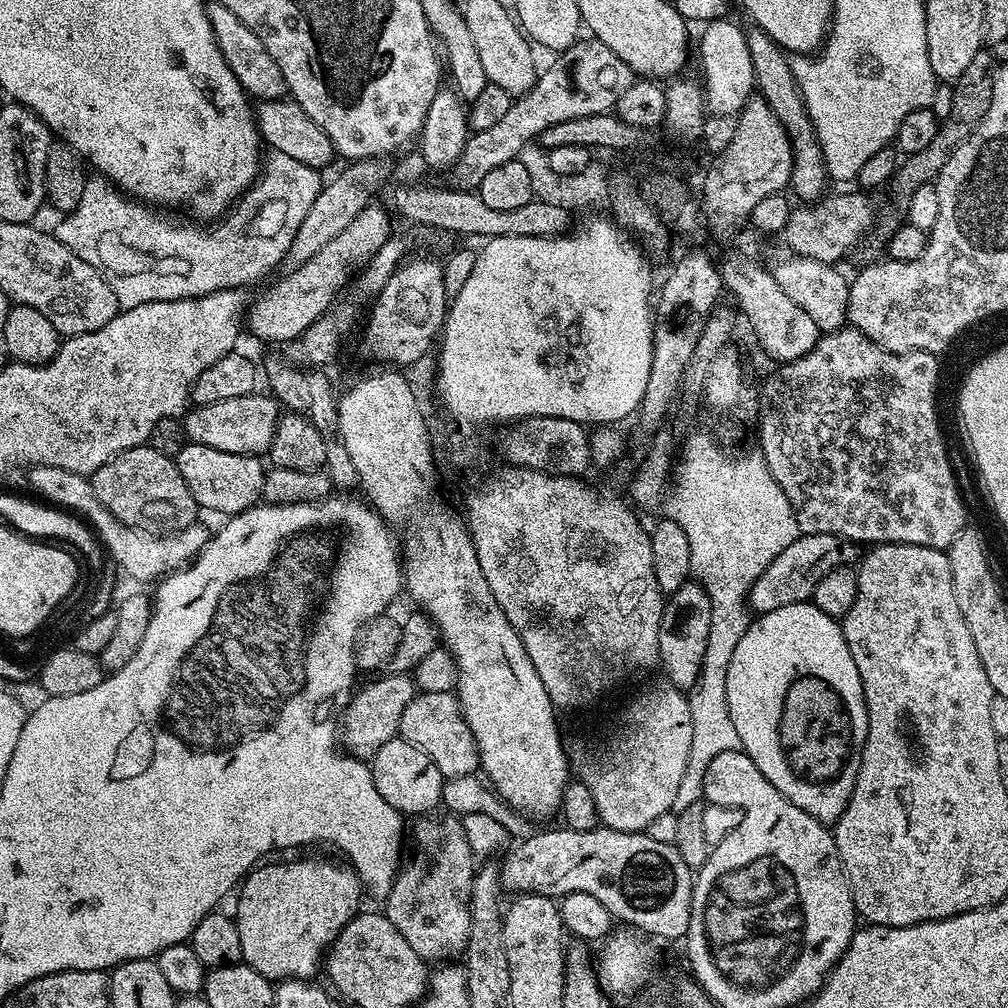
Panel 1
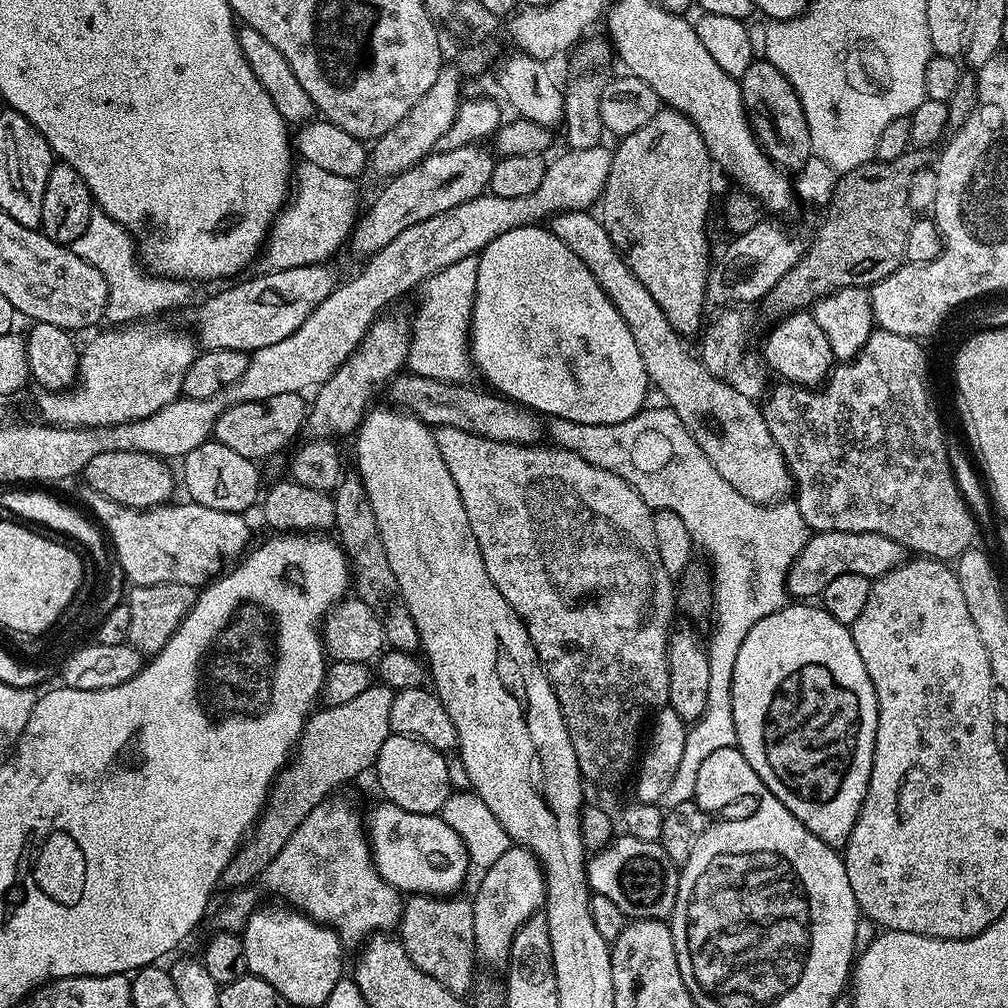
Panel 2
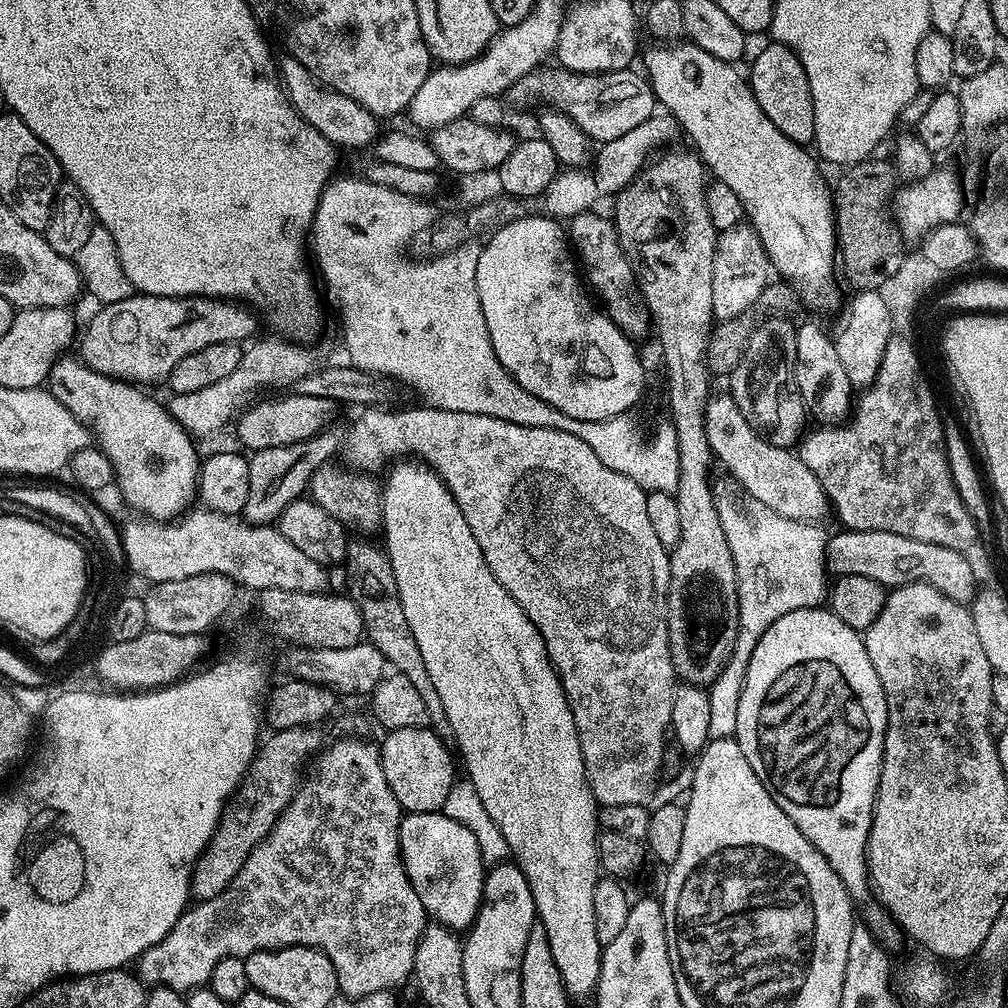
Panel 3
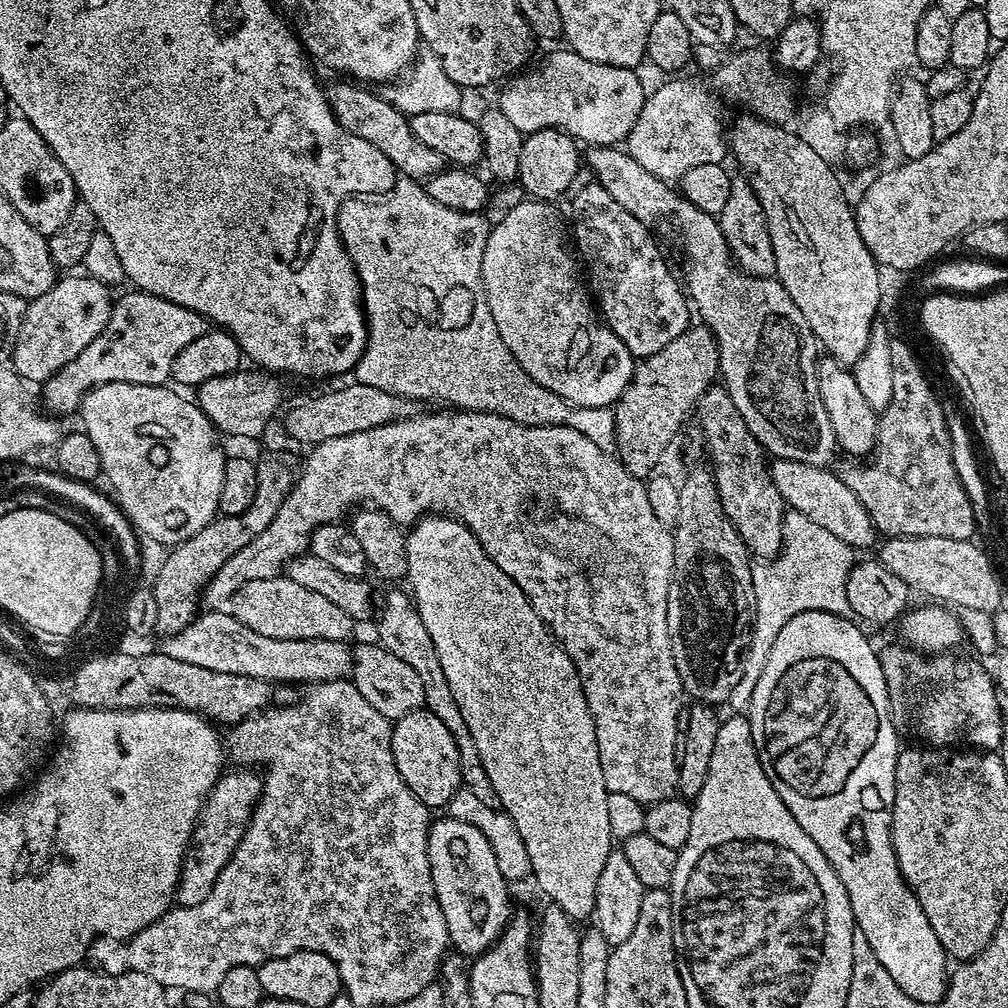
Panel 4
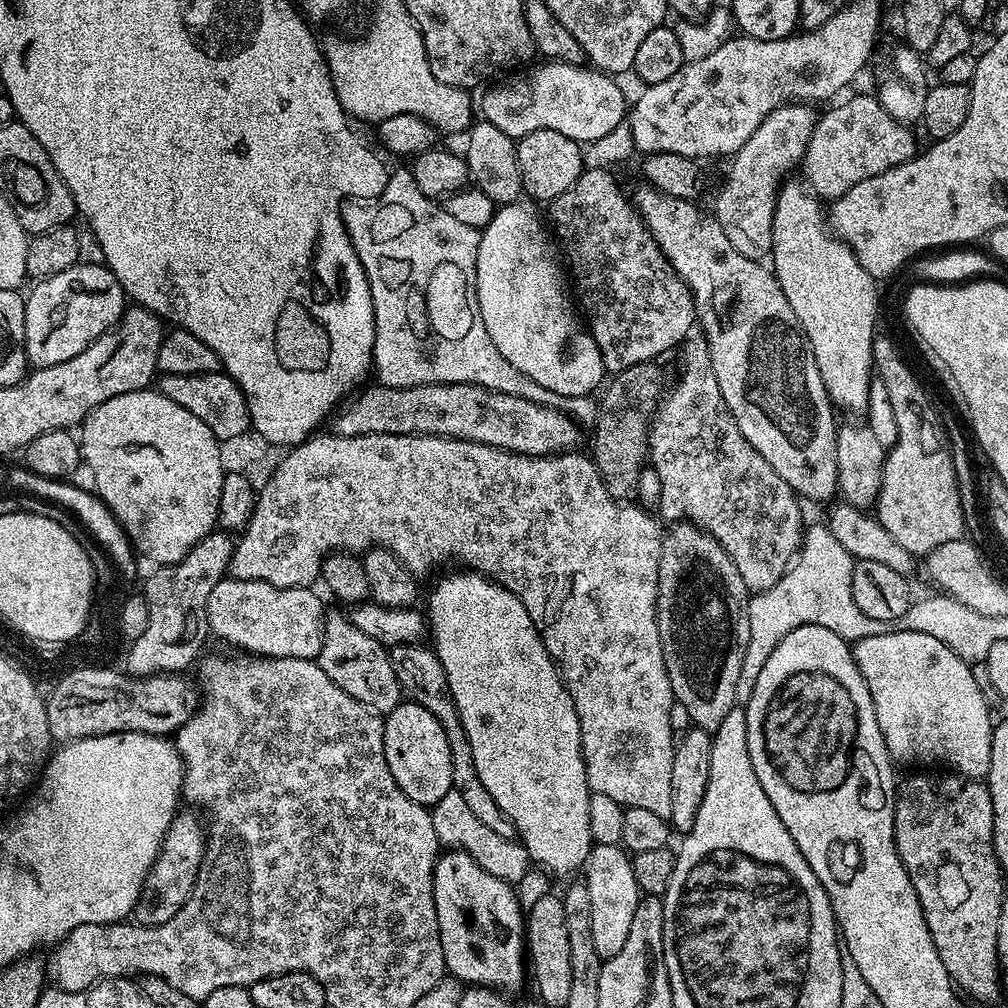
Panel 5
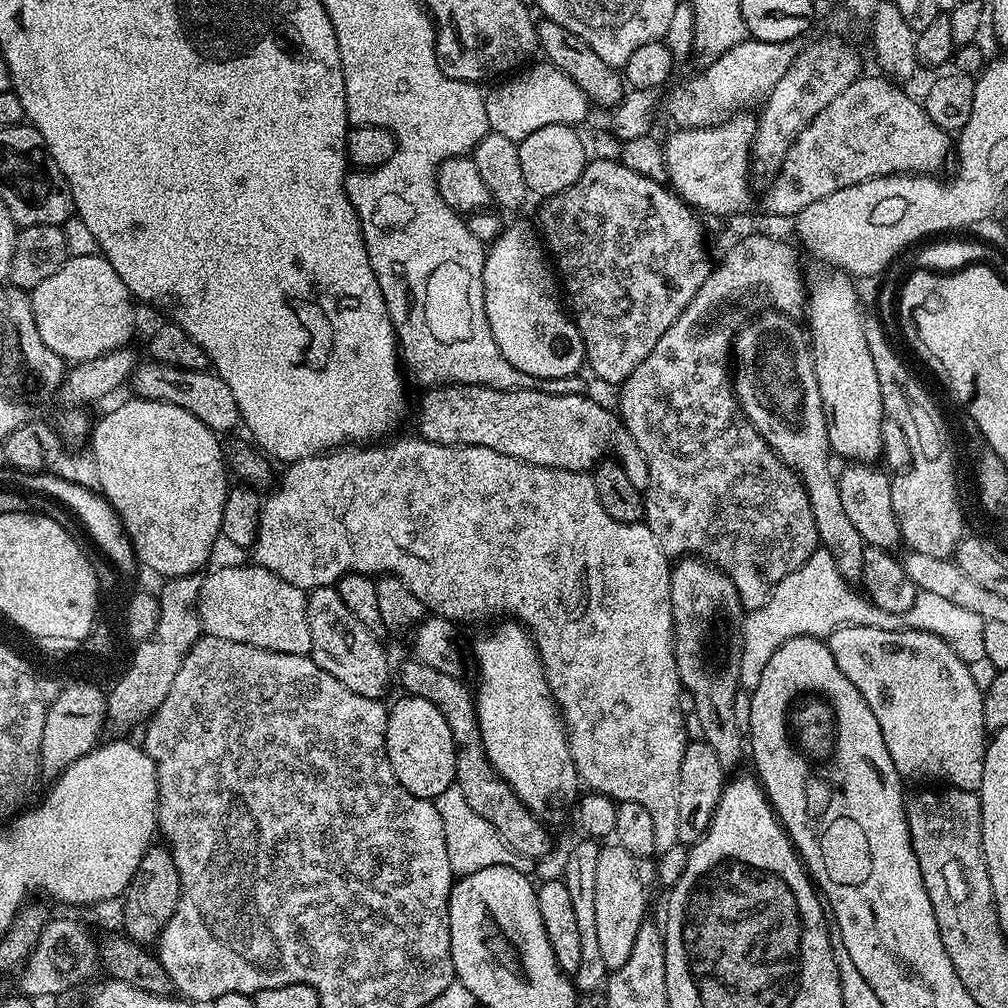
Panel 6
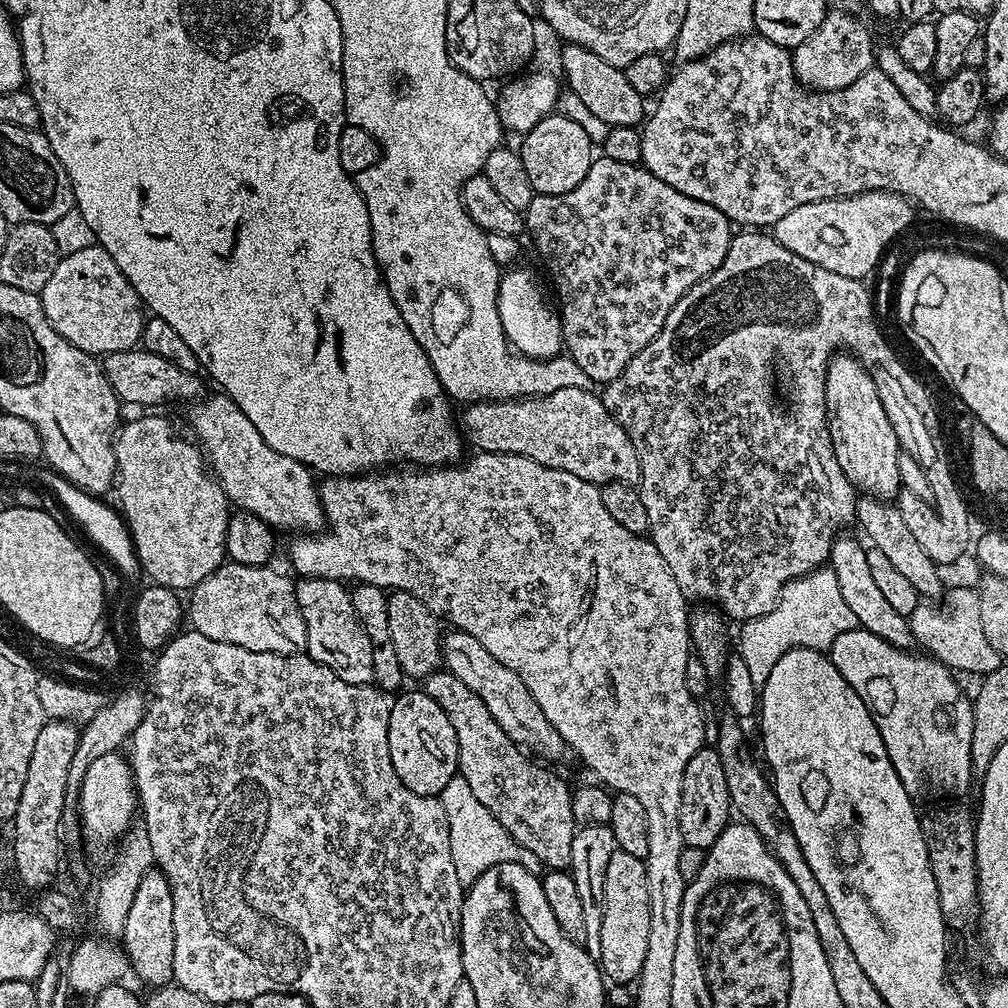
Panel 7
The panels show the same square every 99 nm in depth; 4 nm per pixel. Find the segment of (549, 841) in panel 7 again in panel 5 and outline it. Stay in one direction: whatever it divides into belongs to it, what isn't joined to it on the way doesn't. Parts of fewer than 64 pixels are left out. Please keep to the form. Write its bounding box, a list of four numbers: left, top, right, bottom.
[391,643,516,840]

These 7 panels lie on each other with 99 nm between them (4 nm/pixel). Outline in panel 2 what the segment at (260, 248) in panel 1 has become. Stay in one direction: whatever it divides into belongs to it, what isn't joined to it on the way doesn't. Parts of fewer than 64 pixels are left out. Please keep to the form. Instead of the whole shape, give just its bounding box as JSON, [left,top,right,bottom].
[70,163,356,326]

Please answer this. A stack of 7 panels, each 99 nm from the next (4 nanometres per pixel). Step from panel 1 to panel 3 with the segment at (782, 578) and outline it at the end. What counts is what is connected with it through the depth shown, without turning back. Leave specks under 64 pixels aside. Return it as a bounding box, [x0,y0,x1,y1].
[824,530,978,604]

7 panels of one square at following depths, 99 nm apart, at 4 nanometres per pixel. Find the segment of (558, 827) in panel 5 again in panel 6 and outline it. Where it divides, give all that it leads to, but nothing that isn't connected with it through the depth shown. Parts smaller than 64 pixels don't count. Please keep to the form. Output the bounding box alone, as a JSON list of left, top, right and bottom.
[472,618,582,822]

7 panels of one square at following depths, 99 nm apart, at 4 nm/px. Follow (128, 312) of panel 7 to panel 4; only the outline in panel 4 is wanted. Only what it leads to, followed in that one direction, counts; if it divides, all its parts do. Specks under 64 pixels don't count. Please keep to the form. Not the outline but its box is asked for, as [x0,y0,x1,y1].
[10,274,114,381]

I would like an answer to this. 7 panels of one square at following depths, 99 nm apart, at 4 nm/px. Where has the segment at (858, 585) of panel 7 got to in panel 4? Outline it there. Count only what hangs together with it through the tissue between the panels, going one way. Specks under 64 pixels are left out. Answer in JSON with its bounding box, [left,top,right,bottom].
[586,147,837,467]

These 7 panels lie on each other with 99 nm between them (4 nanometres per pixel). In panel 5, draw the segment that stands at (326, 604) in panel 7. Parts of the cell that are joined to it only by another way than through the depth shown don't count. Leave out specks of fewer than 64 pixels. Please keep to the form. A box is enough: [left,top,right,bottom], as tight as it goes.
[318,611,402,714]

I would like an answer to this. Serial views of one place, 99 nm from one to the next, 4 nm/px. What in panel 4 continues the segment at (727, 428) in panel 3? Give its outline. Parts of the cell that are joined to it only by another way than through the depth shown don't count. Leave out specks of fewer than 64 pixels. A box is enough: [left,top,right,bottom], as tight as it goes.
[770,459,878,550]

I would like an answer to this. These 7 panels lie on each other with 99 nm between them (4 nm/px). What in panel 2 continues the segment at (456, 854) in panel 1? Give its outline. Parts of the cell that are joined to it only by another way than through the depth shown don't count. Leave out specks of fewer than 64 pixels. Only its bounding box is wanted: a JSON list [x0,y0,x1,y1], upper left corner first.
[398,894,477,997]

